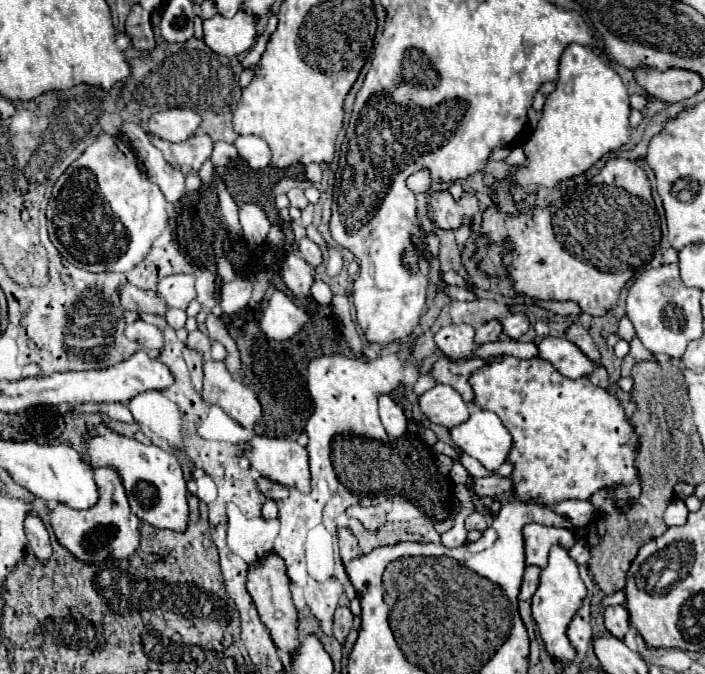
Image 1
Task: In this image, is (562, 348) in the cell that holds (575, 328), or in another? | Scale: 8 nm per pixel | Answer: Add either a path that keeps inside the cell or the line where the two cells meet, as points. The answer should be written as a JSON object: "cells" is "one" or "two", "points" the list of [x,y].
{"cells":"two","points":[[566,338],[572,341],[574,345],[577,345],[592,361],[599,364]]}

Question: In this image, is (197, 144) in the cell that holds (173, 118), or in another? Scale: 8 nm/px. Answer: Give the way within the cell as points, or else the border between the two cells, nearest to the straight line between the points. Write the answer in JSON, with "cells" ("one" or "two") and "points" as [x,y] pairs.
{"cells":"two","points":[[150,134],[155,135],[156,137],[163,139],[164,141],[180,142],[189,139],[192,135],[195,135],[196,133]]}

